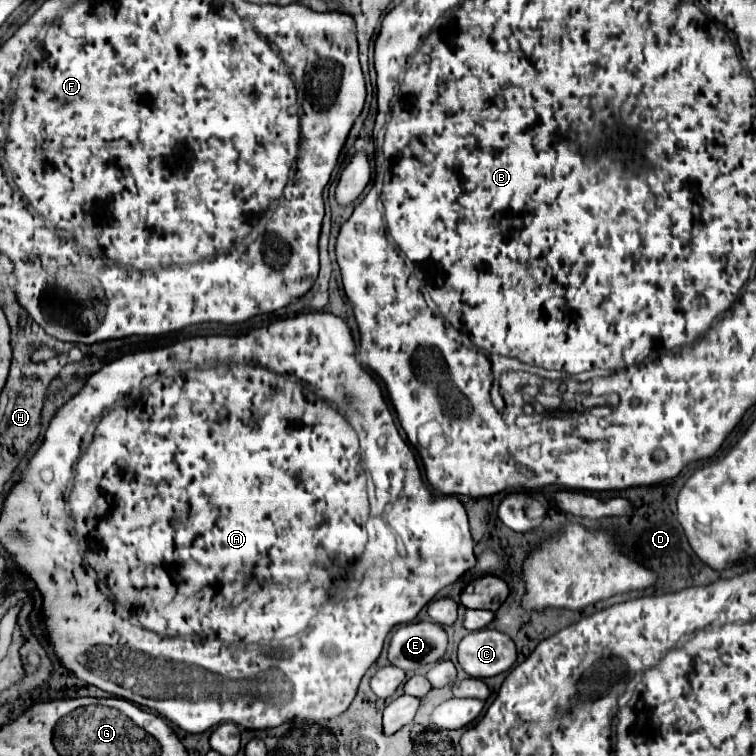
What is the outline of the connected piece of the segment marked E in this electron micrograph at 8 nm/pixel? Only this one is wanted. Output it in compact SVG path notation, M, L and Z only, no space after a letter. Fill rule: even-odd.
M411 622L399 626L389 640L389 662L401 670L417 670L445 654L447 634L433 622Z

